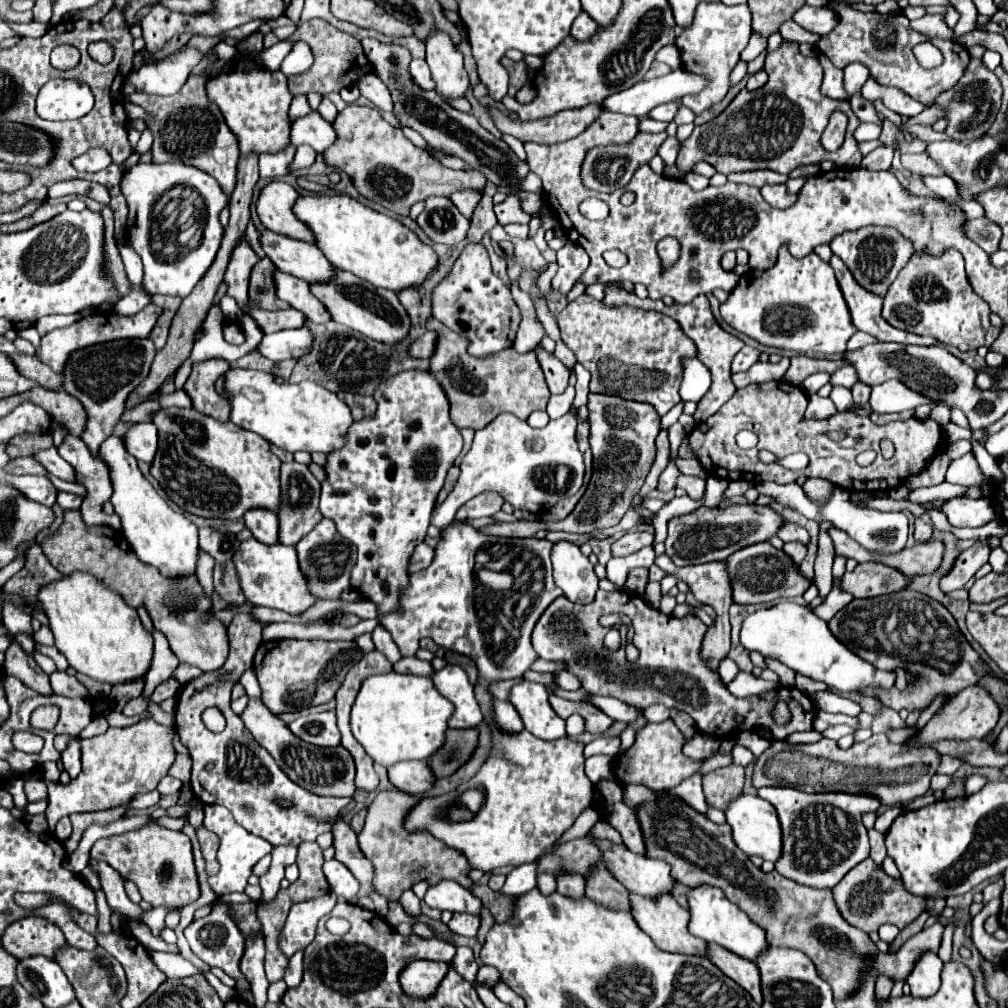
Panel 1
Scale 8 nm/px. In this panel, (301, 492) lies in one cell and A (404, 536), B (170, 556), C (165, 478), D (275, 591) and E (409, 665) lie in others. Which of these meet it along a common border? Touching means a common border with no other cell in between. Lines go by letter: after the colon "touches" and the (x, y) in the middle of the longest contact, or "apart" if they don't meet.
A: touches (318, 501)
B: apart
C: touches (280, 488)
D: touches (287, 544)
E: apart

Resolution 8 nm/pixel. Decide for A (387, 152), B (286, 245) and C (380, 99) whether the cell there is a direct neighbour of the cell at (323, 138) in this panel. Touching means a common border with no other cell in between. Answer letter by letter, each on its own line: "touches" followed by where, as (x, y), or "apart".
A: touches (335, 138)
B: apart
C: apart

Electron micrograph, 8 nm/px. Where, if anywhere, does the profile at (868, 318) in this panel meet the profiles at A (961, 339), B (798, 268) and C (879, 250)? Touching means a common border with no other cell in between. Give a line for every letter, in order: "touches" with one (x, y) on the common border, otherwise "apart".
A: touches (903, 329)
B: touches (843, 296)
C: touches (855, 279)

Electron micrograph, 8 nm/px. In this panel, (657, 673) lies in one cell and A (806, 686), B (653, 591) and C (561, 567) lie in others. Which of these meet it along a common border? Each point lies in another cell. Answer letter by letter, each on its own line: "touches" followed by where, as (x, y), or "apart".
A: touches (802, 691)
B: touches (651, 606)
C: touches (580, 603)

